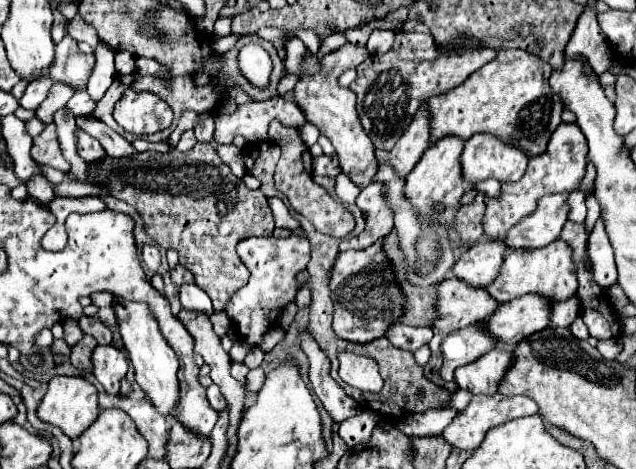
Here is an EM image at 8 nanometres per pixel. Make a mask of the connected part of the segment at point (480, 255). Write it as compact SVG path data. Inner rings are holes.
M502 240L476 242L454 264L454 276L464 280L468 286L486 288L494 282L494 276L498 276L506 250L508 248Z

